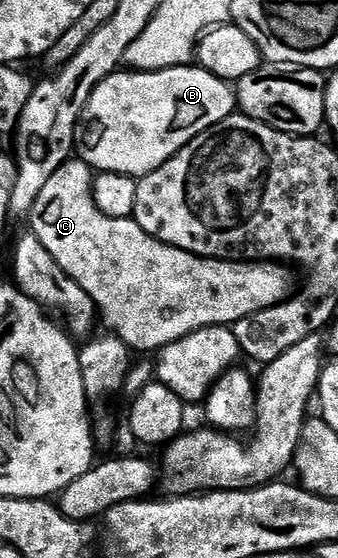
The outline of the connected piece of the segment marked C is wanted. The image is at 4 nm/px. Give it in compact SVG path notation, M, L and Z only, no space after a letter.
M80 160L62 164L59 172L47 180L47 185L27 215L33 221L31 233L51 252L55 262L67 276L85 291L96 306L100 321L105 321L110 331L128 344L130 351L142 350L149 356L160 352L167 344L183 340L197 330L212 326L232 327L234 323L263 309L284 302L294 293L295 283L284 265L276 261L221 261L200 258L186 250L163 244L153 238L132 218L112 218L95 204L93 195L94 171Z

